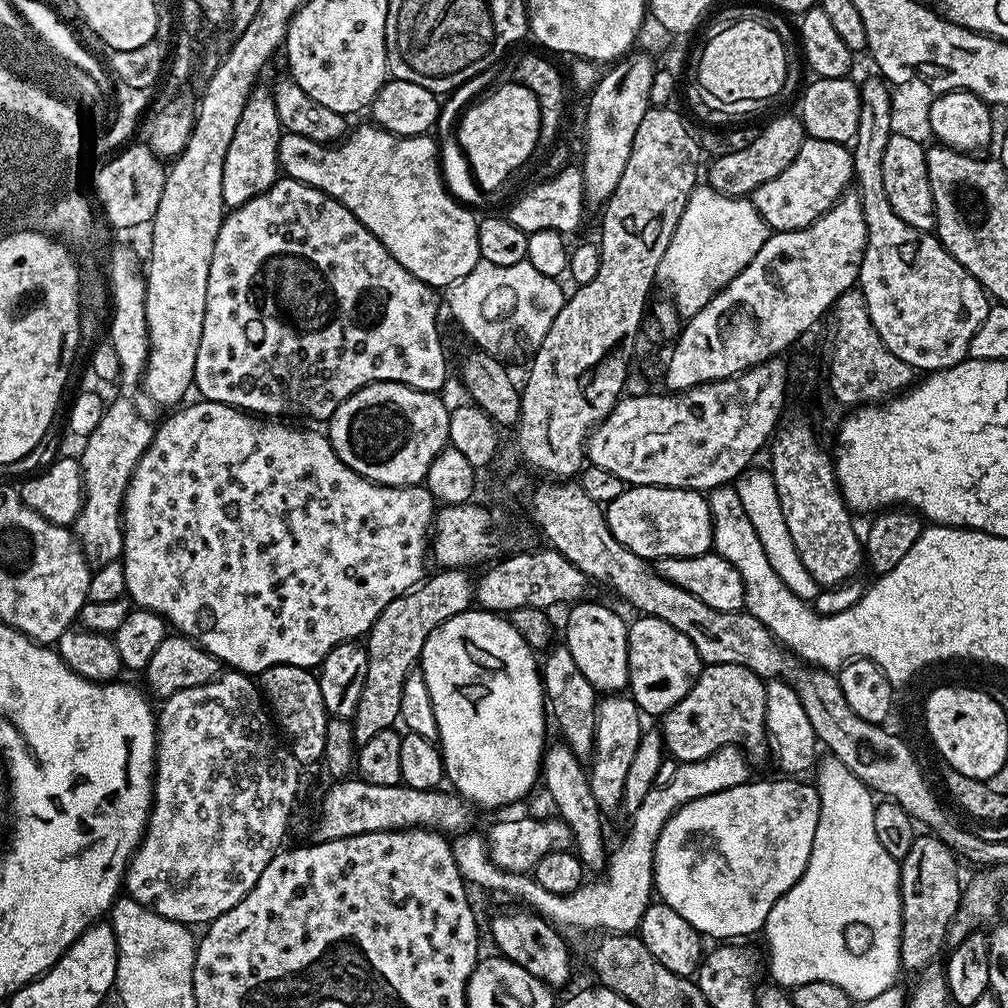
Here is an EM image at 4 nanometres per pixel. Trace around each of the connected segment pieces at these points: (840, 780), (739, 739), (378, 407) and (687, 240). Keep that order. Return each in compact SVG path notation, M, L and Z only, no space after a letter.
M821 759L814 772L814 783L820 793L820 817L818 818L818 830L814 830L814 846L810 854L810 862L799 882L785 896L778 898L778 902L770 910L768 921L762 929L762 936L768 939L766 968L772 971L772 976L776 979L773 981L785 990L805 985L806 982L834 982L834 986L842 986L842 990L846 990L846 994L853 1002L859 1002L875 998L876 995L882 994L883 990L893 987L897 983L896 975L902 972L900 962L900 866L897 860L890 858L890 854L886 854L886 850L882 850L878 838L874 838L874 810L877 801L874 799L872 789L864 785L850 769L842 766L840 760L827 759Z
M733 664L701 667L699 678L694 686L690 686L690 694L686 694L678 706L665 712L662 717L662 735L667 755L676 762L701 760L714 751L712 740L720 740L716 742L721 745L743 746L749 757L769 755L770 748L766 743L767 697L765 681L748 668Z
M393 380L368 384L365 388L350 394L350 398L343 400L338 410L334 410L332 419L326 424L327 438L334 446L338 458L346 462L346 466L350 466L368 480L373 480L375 484L389 484L399 488L407 484L423 485L426 474L430 470L430 462L438 458L443 448L449 447L450 408L449 405L444 405L440 398L437 393L423 392Z
M698 186L690 194L674 237L658 264L657 283L672 288L681 319L694 317L749 264L769 235L768 224L751 199L723 196L718 190Z

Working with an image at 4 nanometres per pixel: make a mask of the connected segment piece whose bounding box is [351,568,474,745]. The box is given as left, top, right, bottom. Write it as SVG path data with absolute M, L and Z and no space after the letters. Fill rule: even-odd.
M459 568L433 571L409 592L403 592L372 624L366 634L368 661L366 662L366 686L362 686L362 698L358 698L358 710L352 715L352 729L357 745L370 742L374 734L393 727L399 721L402 706L402 686L406 674L417 667L426 638L434 634L436 627L458 614L469 611L474 604L474 580L467 571Z

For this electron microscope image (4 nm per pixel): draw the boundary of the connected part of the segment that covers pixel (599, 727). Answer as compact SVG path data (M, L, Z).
M608 694L596 705L594 750L587 773L594 802L598 802L601 813L609 814L608 812L614 811L616 807L619 809L624 803L622 790L626 786L626 774L634 762L638 742L646 730L645 725L640 725L640 720L642 721L642 713L631 695Z

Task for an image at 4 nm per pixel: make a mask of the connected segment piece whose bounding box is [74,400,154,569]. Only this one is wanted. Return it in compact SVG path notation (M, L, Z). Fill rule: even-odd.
M116 400L105 407L102 414L102 422L94 426L94 430L83 441L84 449L78 453L80 461L80 473L84 479L84 501L80 512L76 516L74 535L79 542L84 557L88 559L93 569L106 566L110 562L120 560L124 554L124 495L128 489L130 478L152 441L154 424L151 424L142 413L136 409L132 400Z

